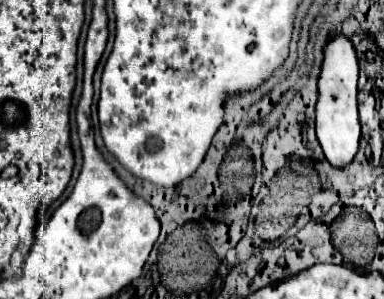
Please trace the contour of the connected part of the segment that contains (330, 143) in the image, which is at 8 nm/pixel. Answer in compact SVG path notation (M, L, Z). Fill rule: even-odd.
M333 35L333 39L325 45L325 61L319 77L319 99L317 99L317 139L323 147L327 161L343 169L353 163L359 151L361 139L361 123L357 113L357 77L359 63L353 45L343 35Z

